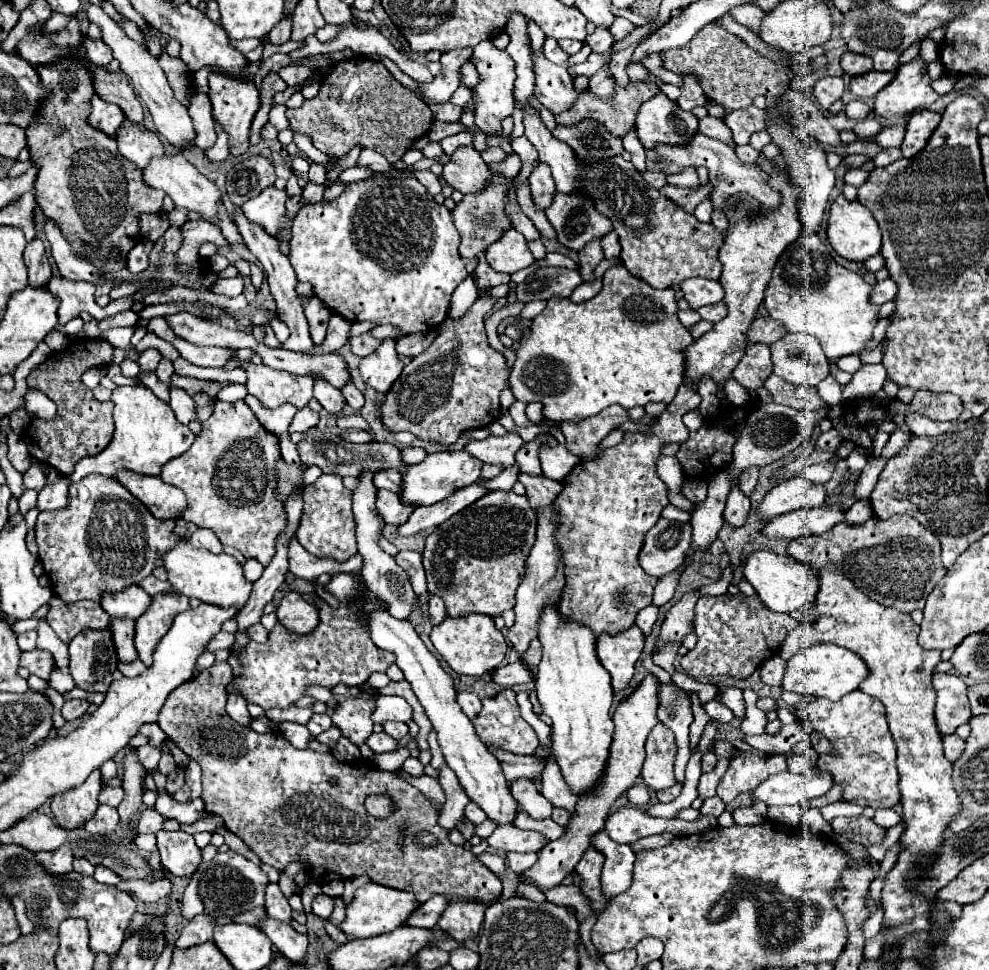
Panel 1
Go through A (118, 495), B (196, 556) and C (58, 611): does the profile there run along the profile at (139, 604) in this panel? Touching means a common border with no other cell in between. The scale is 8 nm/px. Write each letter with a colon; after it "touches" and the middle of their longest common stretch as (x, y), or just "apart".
A: touches (116, 590)
B: apart
C: touches (104, 610)

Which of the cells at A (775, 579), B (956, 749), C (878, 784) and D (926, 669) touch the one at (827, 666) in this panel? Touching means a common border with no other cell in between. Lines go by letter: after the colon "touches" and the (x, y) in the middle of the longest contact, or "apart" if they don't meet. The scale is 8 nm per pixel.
A: apart
B: apart
C: touches (836, 700)
D: touches (843, 648)

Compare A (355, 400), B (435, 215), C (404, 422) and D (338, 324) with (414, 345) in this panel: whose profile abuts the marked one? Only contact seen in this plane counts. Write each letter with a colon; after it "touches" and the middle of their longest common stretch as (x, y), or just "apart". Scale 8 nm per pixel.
A: apart
B: touches (417, 332)
C: touches (425, 349)
D: apart

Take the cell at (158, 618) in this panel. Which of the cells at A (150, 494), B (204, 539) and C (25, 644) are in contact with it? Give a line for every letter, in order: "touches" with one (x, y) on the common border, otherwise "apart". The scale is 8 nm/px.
A: apart
B: apart
C: apart

